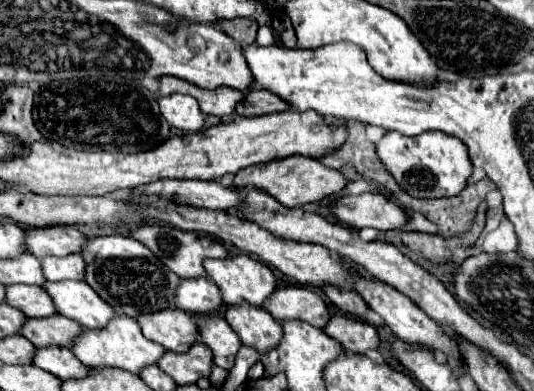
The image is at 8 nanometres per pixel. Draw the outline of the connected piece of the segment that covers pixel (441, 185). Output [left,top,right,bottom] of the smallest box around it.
[376,132,472,198]

